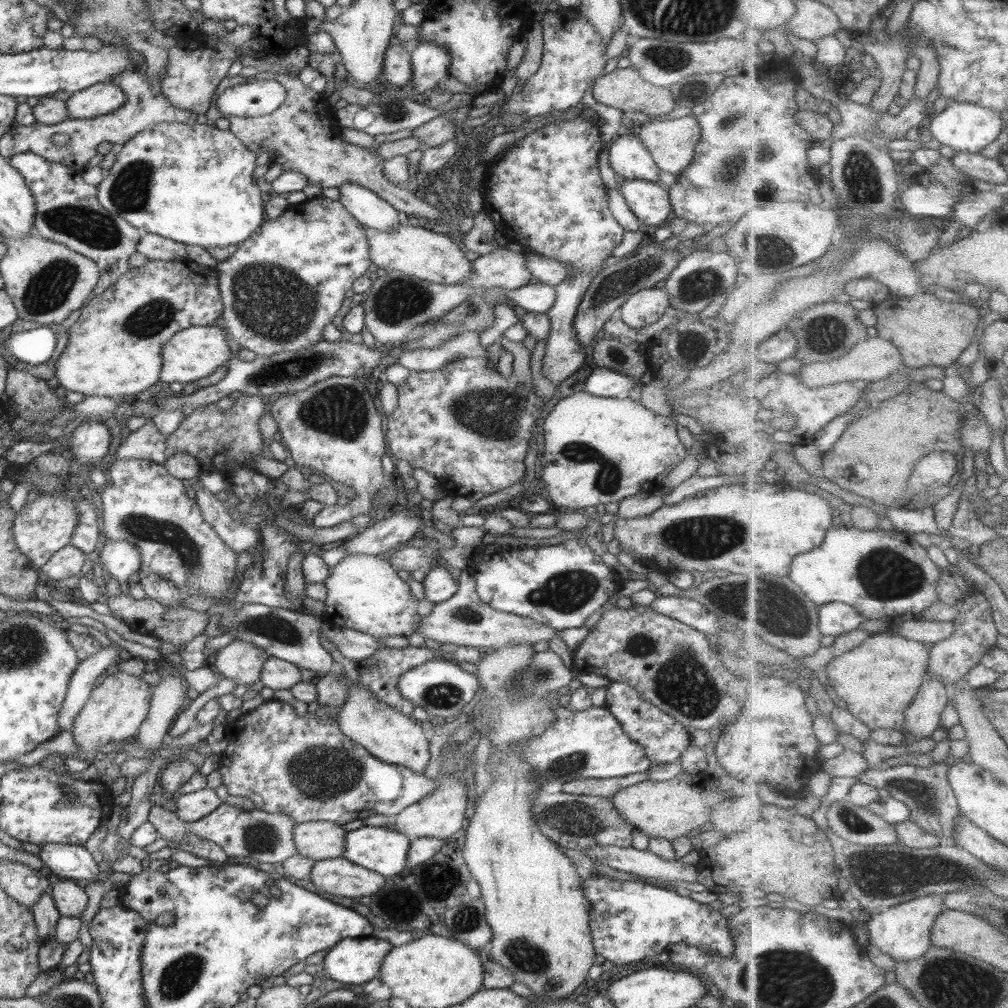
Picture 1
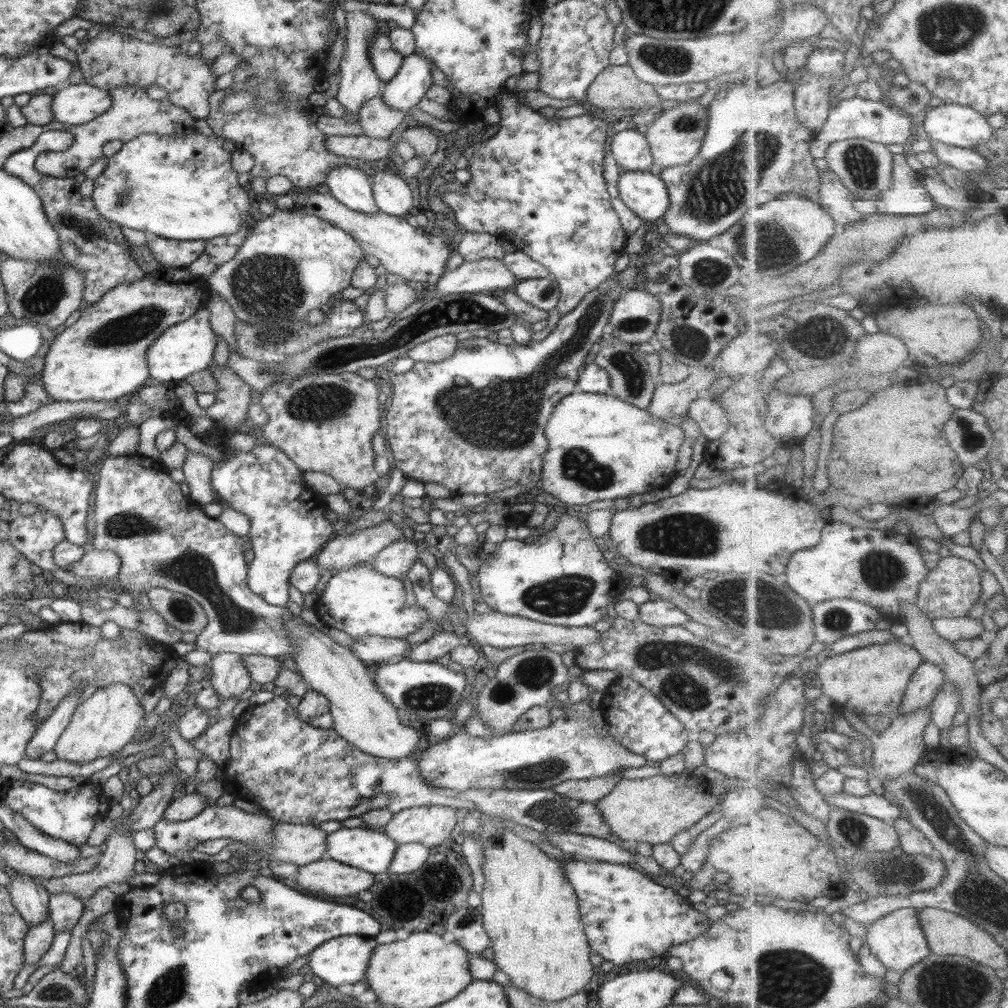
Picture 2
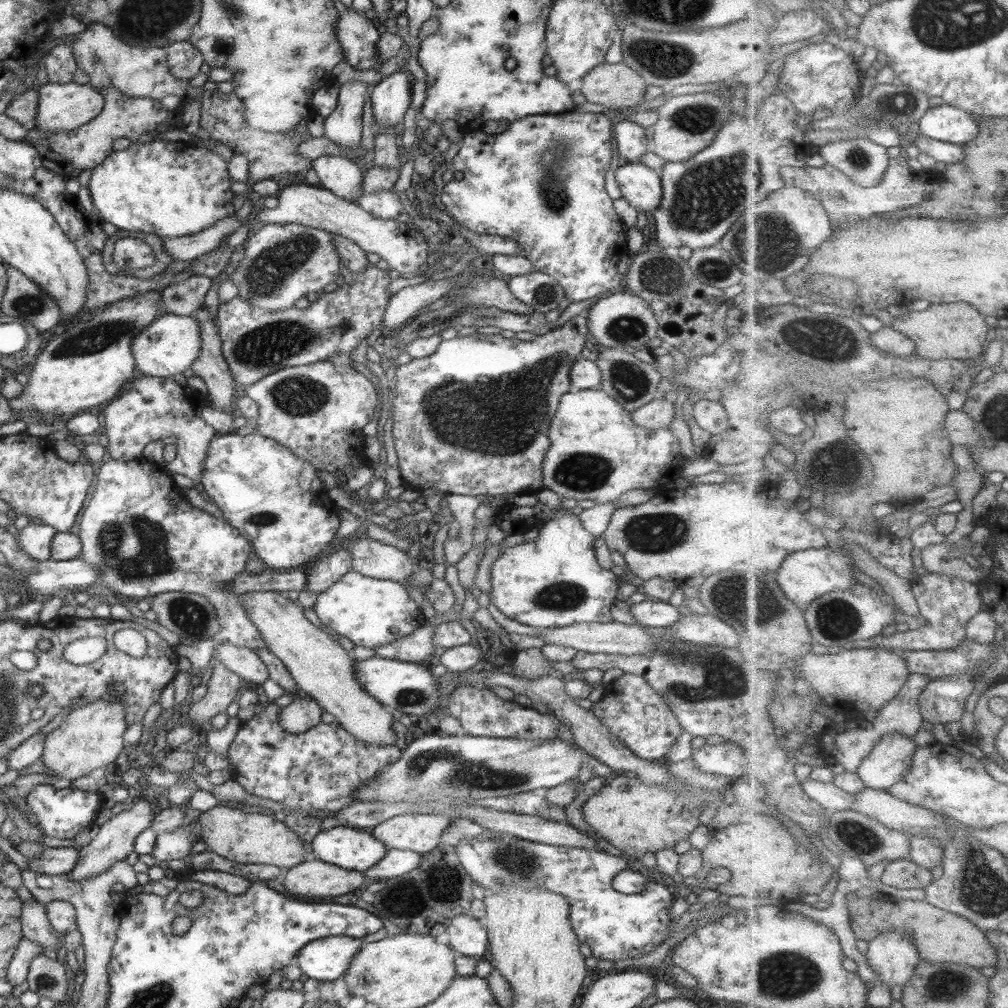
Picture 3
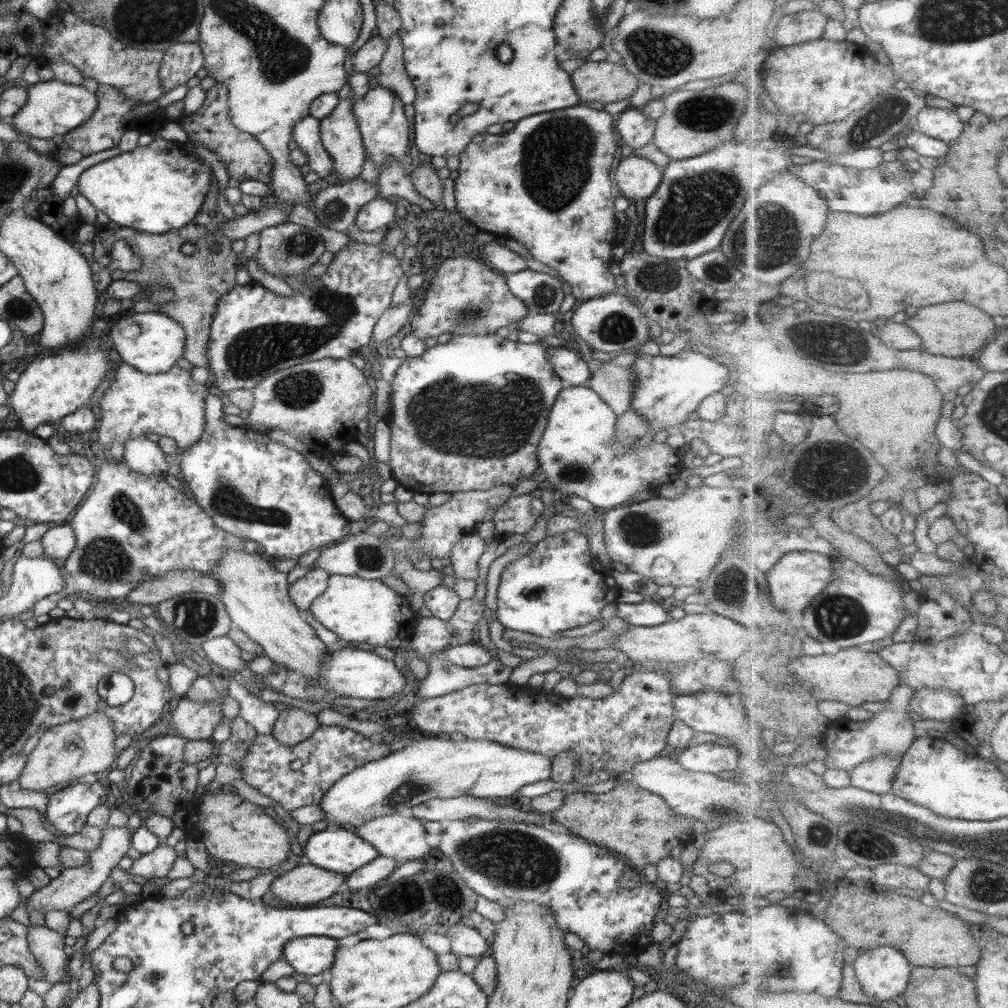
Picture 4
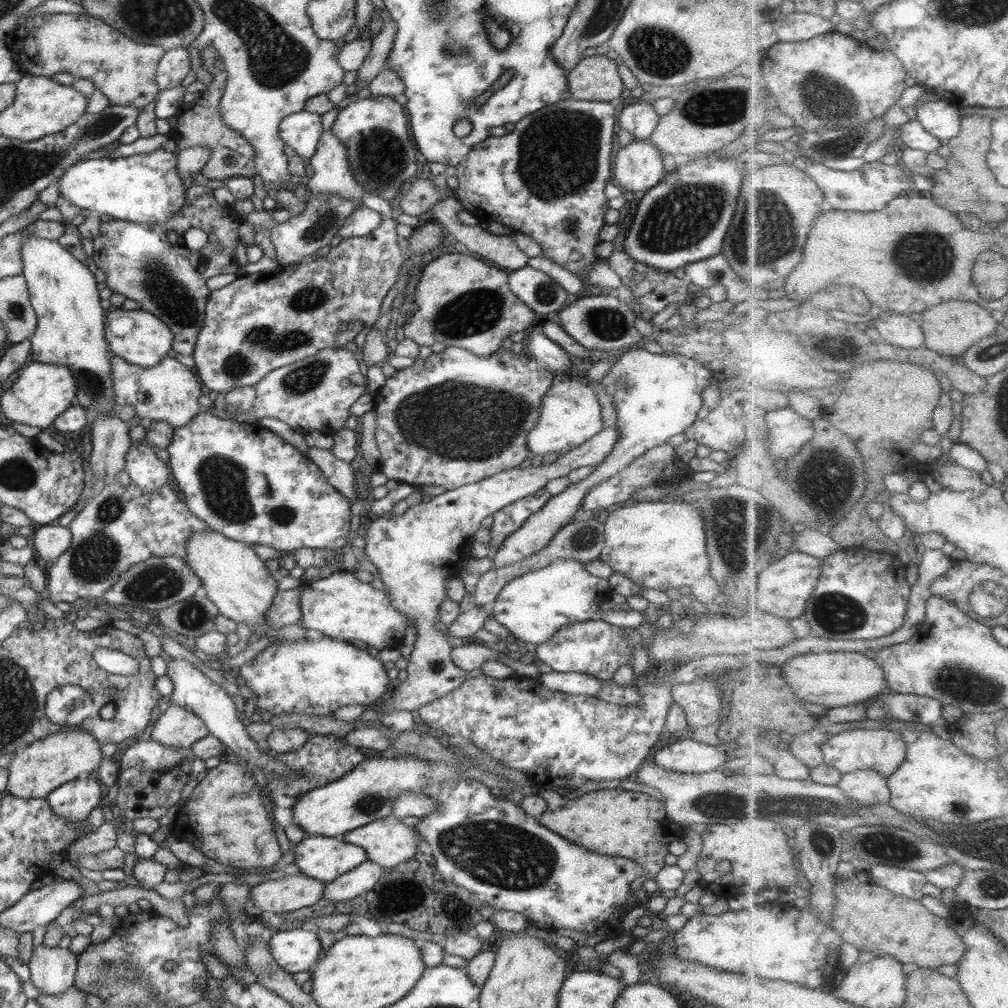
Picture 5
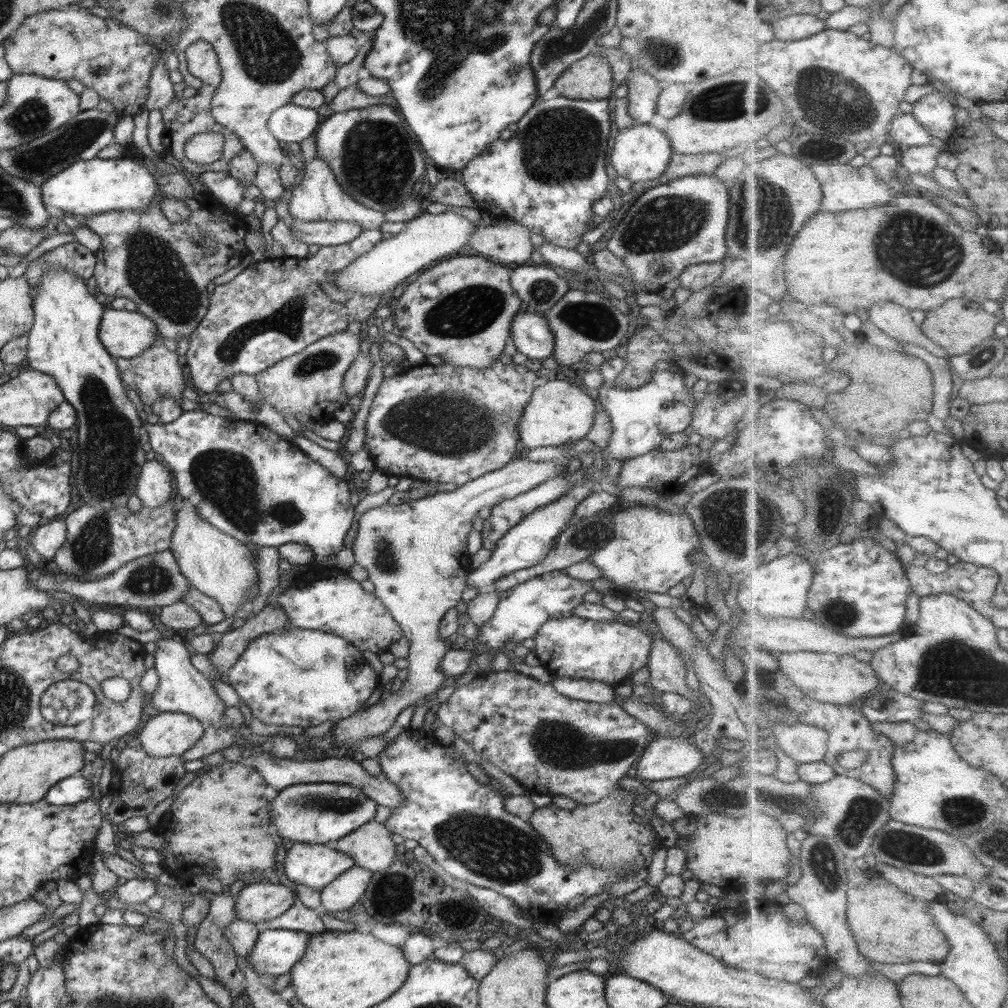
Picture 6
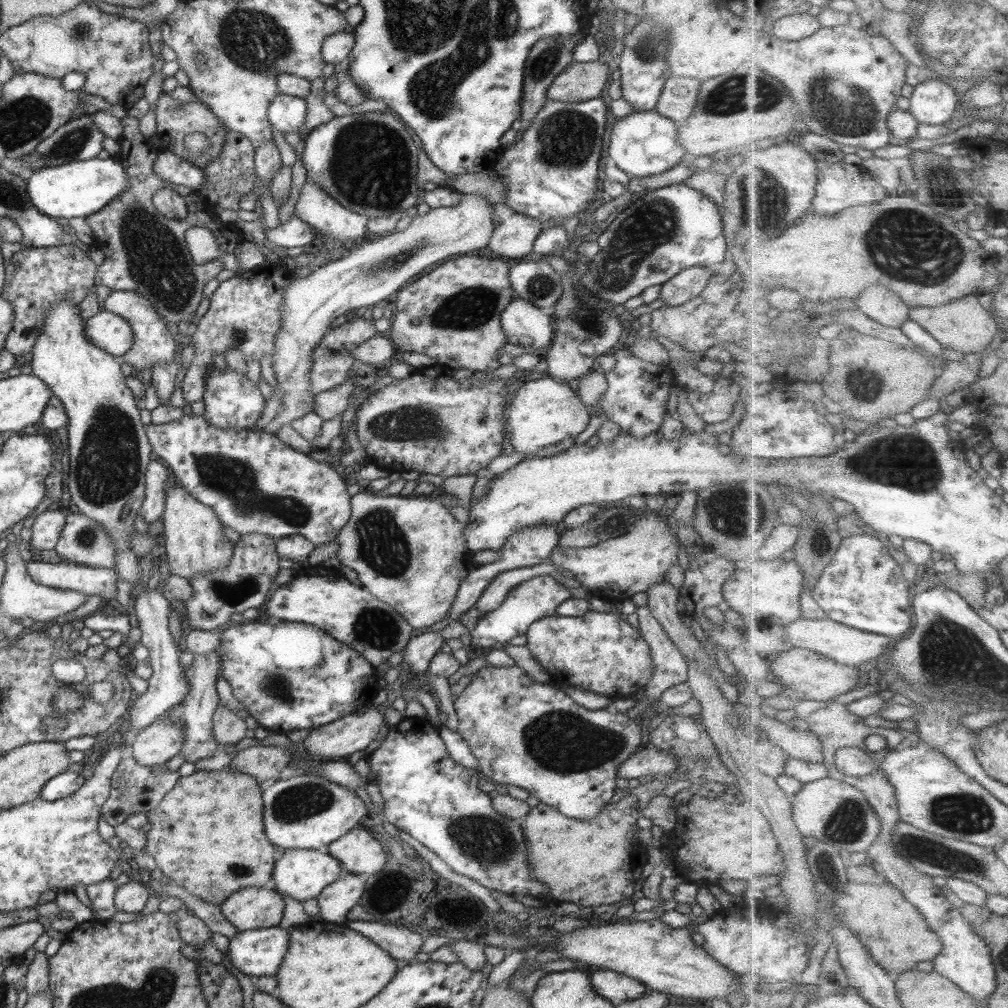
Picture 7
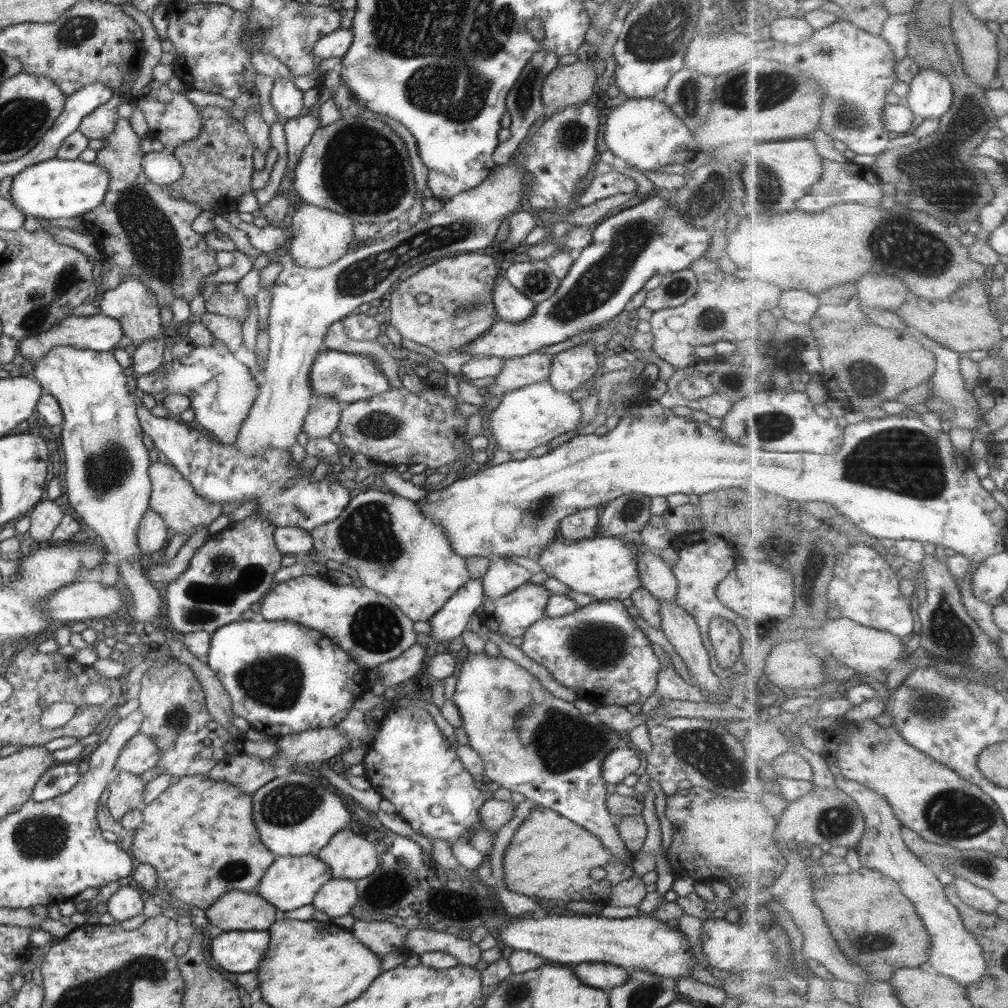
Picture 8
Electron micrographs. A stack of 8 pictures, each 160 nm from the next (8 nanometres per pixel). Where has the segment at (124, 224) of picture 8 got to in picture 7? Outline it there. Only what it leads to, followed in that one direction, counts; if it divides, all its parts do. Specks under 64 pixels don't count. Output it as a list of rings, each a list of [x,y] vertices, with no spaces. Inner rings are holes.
[[[129,115],[124,116],[121,120],[123,131],[117,138],[120,152],[116,155],[116,159],[121,161],[124,171],[128,175],[128,190],[122,191],[98,212],[84,217],[84,220],[91,227],[92,236],[96,236],[94,246],[98,250],[102,250],[106,257],[104,263],[97,267],[94,284],[95,286],[108,286],[112,291],[131,290],[139,292],[152,303],[152,306],[157,313],[160,313],[166,324],[179,324],[183,320],[190,324],[196,314],[196,309],[200,306],[204,286],[209,280],[216,277],[221,270],[224,270],[224,267],[220,258],[211,260],[206,264],[196,264],[187,247],[185,232],[195,226],[203,226],[208,230],[212,230],[215,233],[216,242],[221,252],[228,254],[232,254],[234,249],[245,241],[245,238],[235,225],[234,218],[229,220],[220,219],[214,213],[214,204],[208,202],[205,198],[201,201],[200,196],[193,194],[195,190],[160,179],[154,173],[153,162],[156,160],[156,155],[161,148],[154,143],[152,138],[140,133],[138,129],[139,120],[131,118]],[[164,188],[174,189],[180,196],[185,197],[188,214],[184,218],[180,220],[168,218],[153,205],[154,193]]]

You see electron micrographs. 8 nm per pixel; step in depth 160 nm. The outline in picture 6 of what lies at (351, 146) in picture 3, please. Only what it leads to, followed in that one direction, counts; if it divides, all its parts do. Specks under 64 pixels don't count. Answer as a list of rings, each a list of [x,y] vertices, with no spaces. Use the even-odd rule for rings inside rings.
[[[317,153],[310,162],[305,163],[304,168],[304,180],[298,187],[293,188],[288,197],[289,212],[294,219],[306,222],[318,222],[320,220],[357,222],[363,230],[379,228],[385,222],[383,212],[366,208],[344,192],[340,184],[336,182],[334,173],[330,171],[330,166],[321,159],[321,156],[317,156]]]

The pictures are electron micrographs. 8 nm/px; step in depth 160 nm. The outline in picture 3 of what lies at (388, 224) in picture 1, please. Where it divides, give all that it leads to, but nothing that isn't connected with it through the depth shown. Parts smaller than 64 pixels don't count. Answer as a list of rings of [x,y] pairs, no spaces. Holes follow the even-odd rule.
[[[326,155],[314,159],[311,165],[320,179],[319,186],[325,190],[350,202],[357,202],[364,195],[364,173],[360,170],[359,162],[346,157]]]

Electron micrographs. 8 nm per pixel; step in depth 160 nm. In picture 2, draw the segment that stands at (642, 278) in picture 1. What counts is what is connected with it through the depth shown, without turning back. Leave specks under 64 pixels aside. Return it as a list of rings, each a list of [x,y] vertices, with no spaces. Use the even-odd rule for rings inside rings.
[[[618,273],[589,292],[572,312],[563,314],[557,326],[543,340],[531,340],[526,345],[516,342],[506,345],[489,340],[482,347],[465,341],[443,361],[417,362],[410,371],[394,374],[394,395],[391,404],[384,406],[385,438],[392,458],[391,466],[400,468],[408,479],[442,484],[453,496],[492,495],[512,486],[526,486],[526,493],[534,493],[542,476],[543,456],[549,445],[545,433],[548,418],[560,400],[573,393],[586,355],[592,344],[601,342],[606,331],[613,302],[630,290],[621,289],[617,276]]]

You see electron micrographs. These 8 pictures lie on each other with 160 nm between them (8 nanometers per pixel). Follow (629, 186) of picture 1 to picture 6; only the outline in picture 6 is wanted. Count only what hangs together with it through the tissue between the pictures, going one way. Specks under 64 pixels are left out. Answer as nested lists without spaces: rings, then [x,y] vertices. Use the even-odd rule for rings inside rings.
[[[636,124],[630,128],[618,131],[614,138],[610,162],[616,169],[618,176],[626,178],[630,183],[641,184],[656,180],[666,170],[674,150],[670,139],[663,129],[658,129],[651,124]]]

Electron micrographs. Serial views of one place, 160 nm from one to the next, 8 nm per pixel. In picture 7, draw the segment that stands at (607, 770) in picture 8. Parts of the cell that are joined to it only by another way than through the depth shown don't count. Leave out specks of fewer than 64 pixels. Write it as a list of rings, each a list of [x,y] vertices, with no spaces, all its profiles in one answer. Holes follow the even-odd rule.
[[[648,745],[632,753],[622,764],[619,764],[617,776],[621,783],[630,778],[639,780],[651,779],[654,775],[671,772],[677,767],[677,758]]]

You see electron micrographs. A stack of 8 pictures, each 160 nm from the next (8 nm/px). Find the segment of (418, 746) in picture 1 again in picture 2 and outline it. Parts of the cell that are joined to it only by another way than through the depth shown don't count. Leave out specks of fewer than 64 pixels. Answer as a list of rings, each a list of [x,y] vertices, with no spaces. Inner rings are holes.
[[[292,617],[284,624],[296,647],[292,657],[299,675],[309,688],[323,694],[329,702],[333,729],[344,740],[372,756],[385,759],[412,757],[421,735],[416,729],[400,723],[397,709],[373,681],[371,665],[356,658],[351,650],[332,640],[320,629],[308,626],[300,617]]]

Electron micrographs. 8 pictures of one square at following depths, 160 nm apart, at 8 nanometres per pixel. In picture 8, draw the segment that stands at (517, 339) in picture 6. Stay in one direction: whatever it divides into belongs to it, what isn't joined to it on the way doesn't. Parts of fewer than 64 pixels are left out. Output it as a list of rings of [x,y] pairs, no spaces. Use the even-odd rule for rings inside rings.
[[[502,273],[496,280],[492,291],[492,302],[497,317],[504,322],[518,324],[526,320],[535,307],[535,302],[513,287]]]

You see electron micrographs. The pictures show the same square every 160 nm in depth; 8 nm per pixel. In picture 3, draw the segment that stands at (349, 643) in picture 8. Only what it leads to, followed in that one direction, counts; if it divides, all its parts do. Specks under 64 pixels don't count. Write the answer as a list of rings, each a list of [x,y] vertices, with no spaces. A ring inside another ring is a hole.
[[[352,570],[320,593],[312,610],[324,625],[330,626],[337,634],[349,638],[358,646],[371,649],[408,636],[428,621],[404,586],[392,580],[368,578]]]

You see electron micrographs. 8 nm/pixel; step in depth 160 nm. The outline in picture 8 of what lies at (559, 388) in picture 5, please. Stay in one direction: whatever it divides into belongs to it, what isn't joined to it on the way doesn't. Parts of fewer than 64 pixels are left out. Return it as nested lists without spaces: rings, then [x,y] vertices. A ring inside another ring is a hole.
[[[549,380],[530,384],[507,392],[488,413],[489,430],[497,447],[509,453],[515,450],[530,451],[547,444],[556,436],[576,430],[582,418],[581,406],[570,397],[570,393],[556,390]]]

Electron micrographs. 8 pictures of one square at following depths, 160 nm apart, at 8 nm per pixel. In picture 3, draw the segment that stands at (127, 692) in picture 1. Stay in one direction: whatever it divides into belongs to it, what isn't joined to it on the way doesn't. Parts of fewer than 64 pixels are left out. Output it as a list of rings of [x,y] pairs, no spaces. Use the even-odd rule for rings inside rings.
[[[115,697],[100,699],[70,711],[58,728],[44,737],[44,752],[41,758],[50,776],[58,779],[70,778],[73,781],[89,775],[96,768],[113,766],[124,748],[123,734],[129,726],[124,707],[122,697]]]

